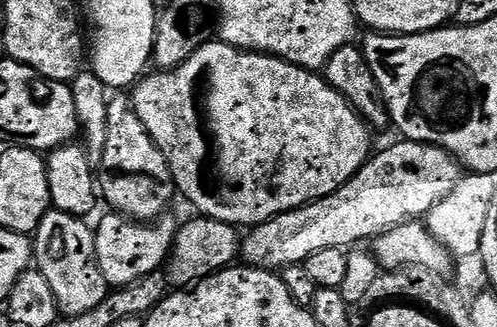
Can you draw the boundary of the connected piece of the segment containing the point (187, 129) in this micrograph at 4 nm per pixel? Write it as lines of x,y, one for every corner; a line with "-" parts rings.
221,39
208,41
185,63
181,63
175,69
148,72
134,86
130,99
137,111
137,119
141,119
141,123
145,123
145,131
149,131
153,143
157,143
157,147
165,155
178,192
182,196
184,193
199,208
196,210
202,216
212,217
236,227
244,227
243,225
254,227
263,221
268,221
270,217
300,209
303,205
308,205
310,201
327,197
343,186
346,181
353,179
353,175
357,175
359,168
367,162
373,153
373,148
371,149
373,133
367,122
318,72
302,69
300,65
283,61
280,57
273,57
269,53
252,53
232,45
226,45

